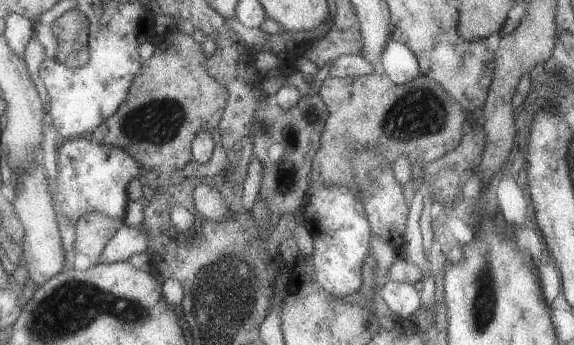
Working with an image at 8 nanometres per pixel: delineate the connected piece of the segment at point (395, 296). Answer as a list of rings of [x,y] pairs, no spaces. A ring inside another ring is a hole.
[[[388,279],[378,293],[389,311],[398,319],[407,319],[418,307],[420,307],[419,292],[412,284],[406,282],[390,281]]]

